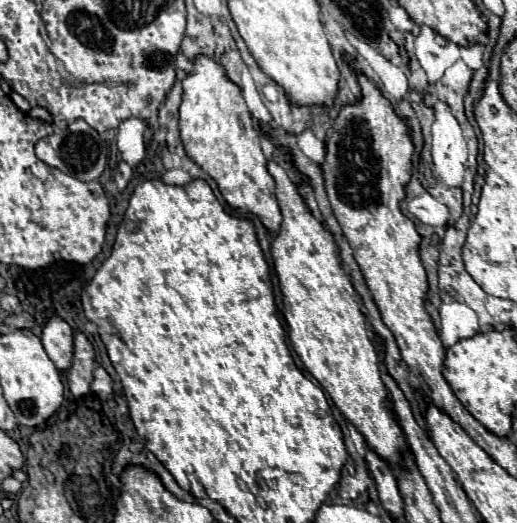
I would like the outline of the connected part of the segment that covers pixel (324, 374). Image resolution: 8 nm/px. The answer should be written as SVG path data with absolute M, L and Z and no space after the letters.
M270 159L268 171L276 181L276 199L282 211L282 225L270 241L270 249L284 295L284 319L290 327L288 335L292 347L344 417L364 435L366 445L394 465L398 463L398 451L406 447L406 441L388 411L388 391L380 379L378 353L370 341L368 323L356 301L352 281L342 267L338 245L302 199L298 183L288 177L288 169Z

